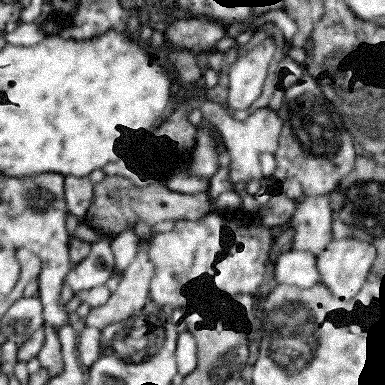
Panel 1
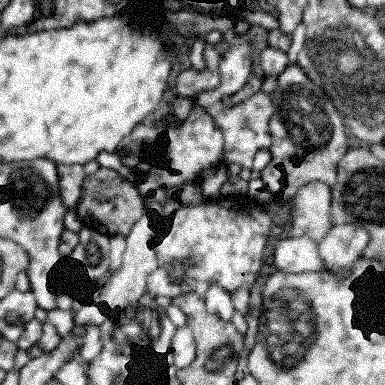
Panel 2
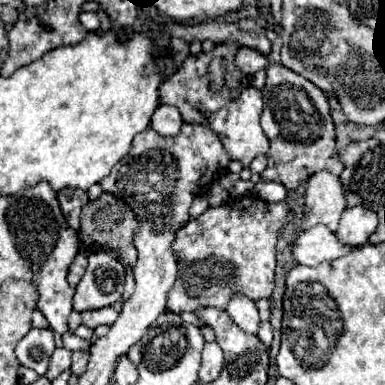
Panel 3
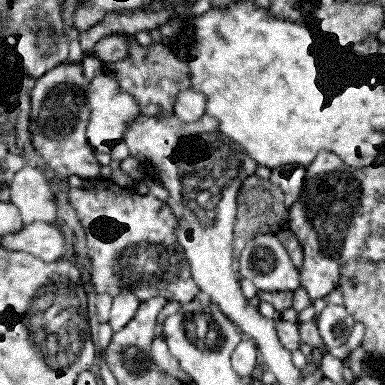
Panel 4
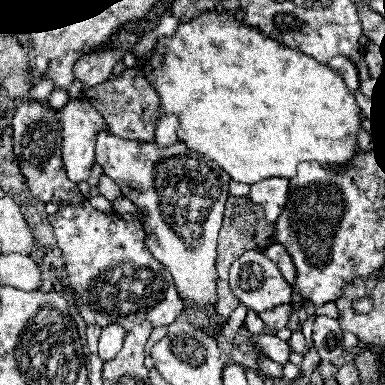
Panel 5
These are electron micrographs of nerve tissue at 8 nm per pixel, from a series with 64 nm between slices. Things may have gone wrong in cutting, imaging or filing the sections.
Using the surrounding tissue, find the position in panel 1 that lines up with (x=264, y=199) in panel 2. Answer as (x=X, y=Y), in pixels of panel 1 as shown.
(x=271, y=211)

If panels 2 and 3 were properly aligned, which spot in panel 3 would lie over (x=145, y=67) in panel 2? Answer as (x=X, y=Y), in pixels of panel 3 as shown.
(x=130, y=85)

